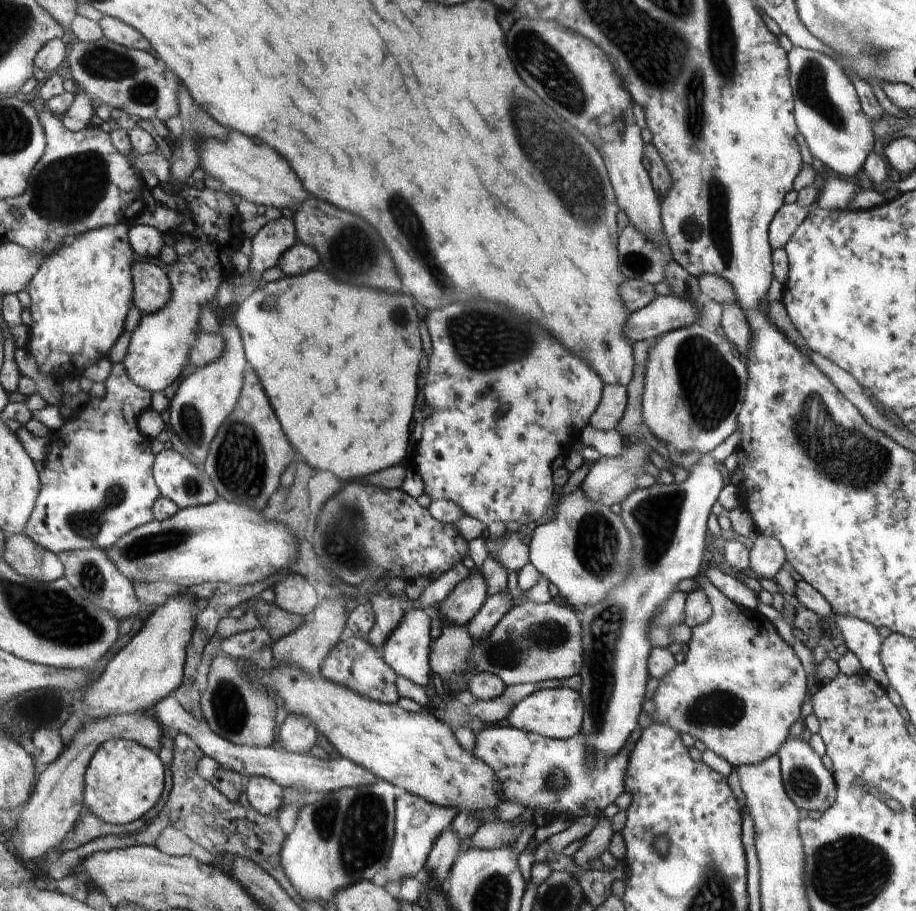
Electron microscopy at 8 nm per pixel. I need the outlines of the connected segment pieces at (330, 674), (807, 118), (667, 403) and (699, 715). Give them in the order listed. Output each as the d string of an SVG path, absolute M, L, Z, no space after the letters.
M353 635L345 642L338 644L337 647L334 646L323 662L321 676L329 681L348 687L355 694L376 700L379 703L394 704L399 699L394 684L398 675L378 654L378 650L370 644L370 640L365 637L355 637Z
M794 47L789 54L799 134L804 137L817 165L826 165L838 174L856 174L873 151L874 134L852 82L828 55L800 47Z
M696 323L664 333L652 344L640 406L644 424L676 456L684 452L709 453L738 428L739 412L746 401L747 380L750 376L747 365L732 354L726 336L720 336L710 324Z
M700 574L700 578L696 578L696 582L700 584L698 587L708 597L708 602L711 604L713 613L706 624L698 625L691 630L692 637L688 643L689 649L684 662L681 664L676 663L675 668L666 677L659 680L658 688L655 690L654 698L652 699L656 705L655 715L659 718L658 722L672 726L674 730L680 731L682 734L690 734L695 740L702 740L708 749L724 758L724 760L727 760L734 767L760 764L763 760L777 754L778 749L786 742L786 738L788 738L790 726L800 718L800 706L802 706L802 702L806 698L806 688L808 688L802 664L800 664L798 656L792 652L790 645L786 644L786 641L782 640L781 636L778 636L778 631L771 620L766 620L766 628L764 628L764 615L757 608L749 609L738 606L735 602L726 598L705 577L705 574Z

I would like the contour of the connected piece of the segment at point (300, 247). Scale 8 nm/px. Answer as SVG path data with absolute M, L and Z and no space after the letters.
M297 240L290 249L286 250L279 262L279 267L288 276L298 276L320 268L319 253L310 245Z

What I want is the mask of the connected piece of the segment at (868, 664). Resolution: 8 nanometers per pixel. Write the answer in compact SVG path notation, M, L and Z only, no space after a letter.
M834 613L832 619L837 631L842 633L845 645L860 660L862 671L867 672L877 683L887 687L890 679L882 661L883 638L876 627L869 622L850 615Z

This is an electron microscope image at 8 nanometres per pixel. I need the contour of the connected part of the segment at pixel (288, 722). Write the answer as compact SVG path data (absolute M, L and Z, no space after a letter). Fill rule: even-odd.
M288 713L280 728L280 740L291 753L304 754L316 744L318 732L306 715Z

